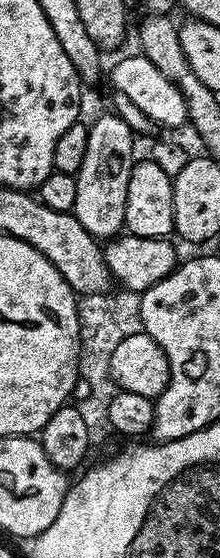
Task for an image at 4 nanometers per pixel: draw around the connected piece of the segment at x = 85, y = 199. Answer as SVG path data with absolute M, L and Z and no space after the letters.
M108 114L90 121L87 133L89 142L85 146L85 162L81 162L75 176L77 202L73 215L96 238L115 238L125 228L125 198L129 194L129 174L137 162L135 156L136 137L121 117Z

